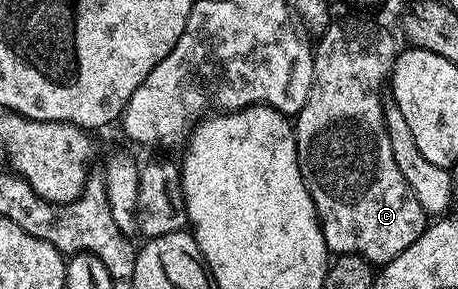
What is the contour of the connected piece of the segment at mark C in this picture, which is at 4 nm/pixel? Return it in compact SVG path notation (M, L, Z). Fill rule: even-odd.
M363 18L332 21L318 42L319 47L316 45L313 50L315 78L311 91L293 122L301 176L319 213L328 251L335 256L356 254L370 264L386 264L405 252L429 225L429 215L423 211L405 176L401 176L397 160L393 160L387 128L381 128L383 110L377 110L377 100L381 97L377 82L390 75L397 45L385 31ZM357 156L373 156L375 160L371 164L359 164Z

